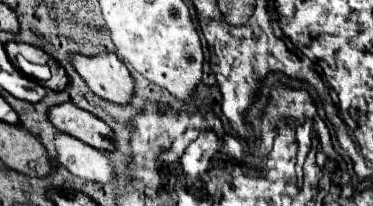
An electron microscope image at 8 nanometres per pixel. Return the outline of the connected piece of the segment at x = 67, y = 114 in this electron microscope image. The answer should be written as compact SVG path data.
M61 103L53 105L47 111L47 117L57 131L73 135L95 149L113 149L111 129L89 111L83 111L71 103Z

